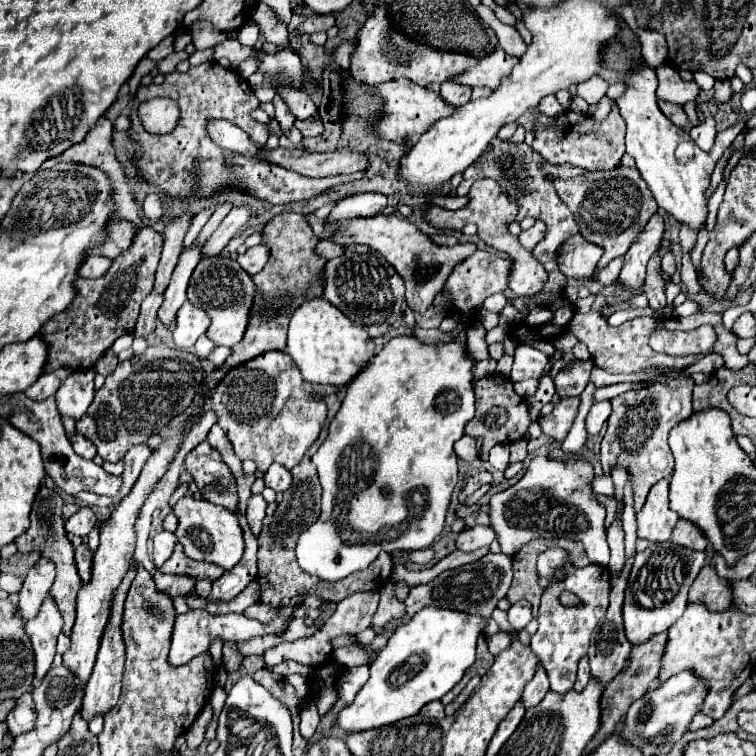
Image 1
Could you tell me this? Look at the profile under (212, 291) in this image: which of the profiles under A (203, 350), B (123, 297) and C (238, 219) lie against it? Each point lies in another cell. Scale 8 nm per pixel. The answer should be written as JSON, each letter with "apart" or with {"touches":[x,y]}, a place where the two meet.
{"A":{"touches":[211,339]},"B":"apart","C":{"touches":[212,254]}}

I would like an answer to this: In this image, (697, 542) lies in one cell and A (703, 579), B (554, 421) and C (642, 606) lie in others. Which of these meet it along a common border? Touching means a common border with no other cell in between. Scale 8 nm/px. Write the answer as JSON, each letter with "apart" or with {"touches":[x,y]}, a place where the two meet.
{"A":"apart","B":"apart","C":{"touches":[684,546]}}

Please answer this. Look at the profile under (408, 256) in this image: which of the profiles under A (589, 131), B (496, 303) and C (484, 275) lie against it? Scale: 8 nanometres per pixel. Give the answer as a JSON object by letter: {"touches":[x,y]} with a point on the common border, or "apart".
{"A":"apart","B":"apart","C":{"touches":[456,266]}}

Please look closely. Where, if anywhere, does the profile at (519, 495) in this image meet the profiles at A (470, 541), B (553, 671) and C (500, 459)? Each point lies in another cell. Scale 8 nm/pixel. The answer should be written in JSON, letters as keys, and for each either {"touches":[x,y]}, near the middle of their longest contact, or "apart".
{"A":{"touches":[493,530]},"B":{"touches":[598,564]},"C":"apart"}

